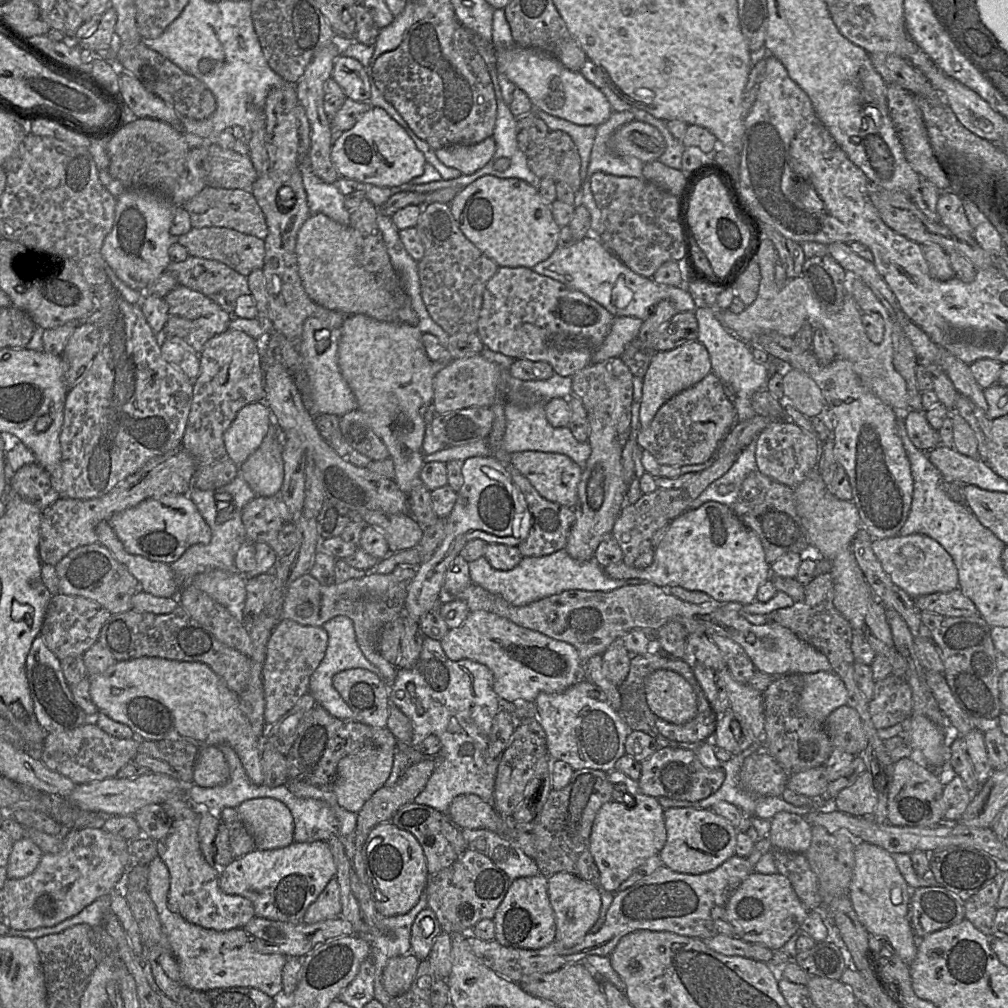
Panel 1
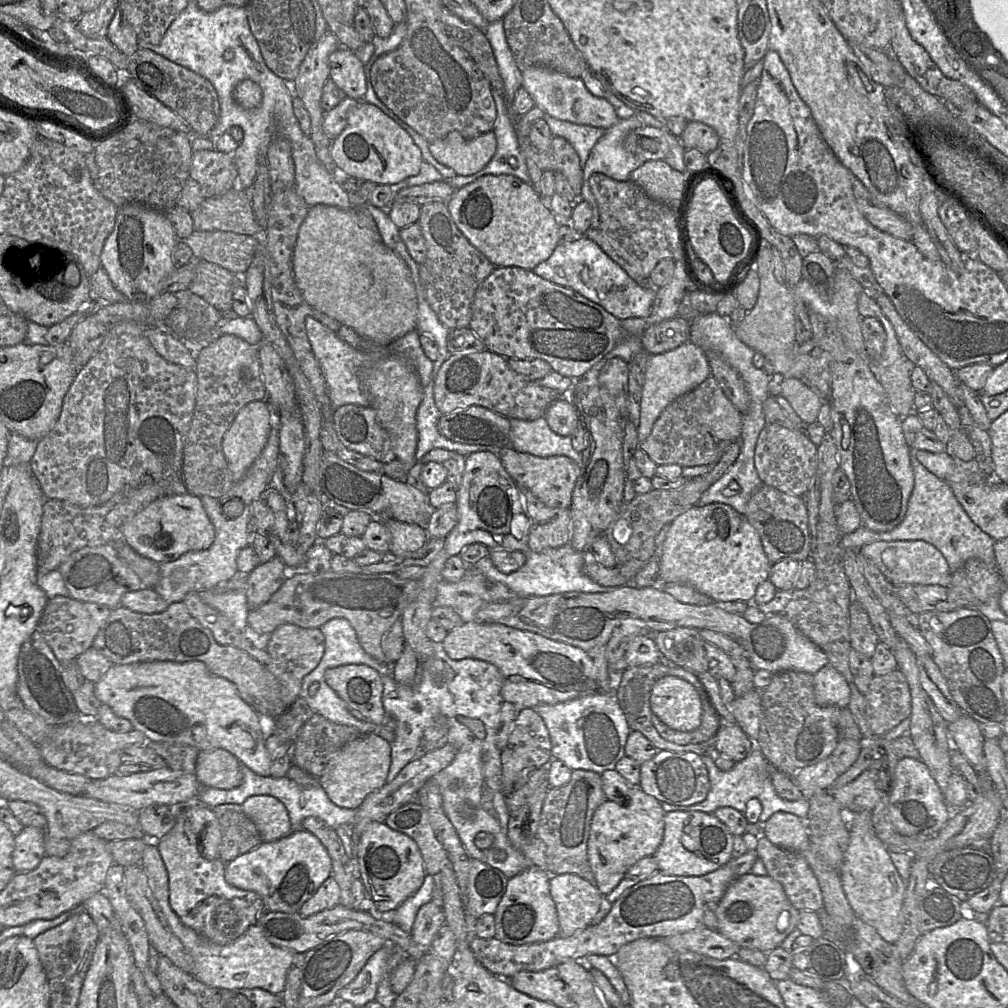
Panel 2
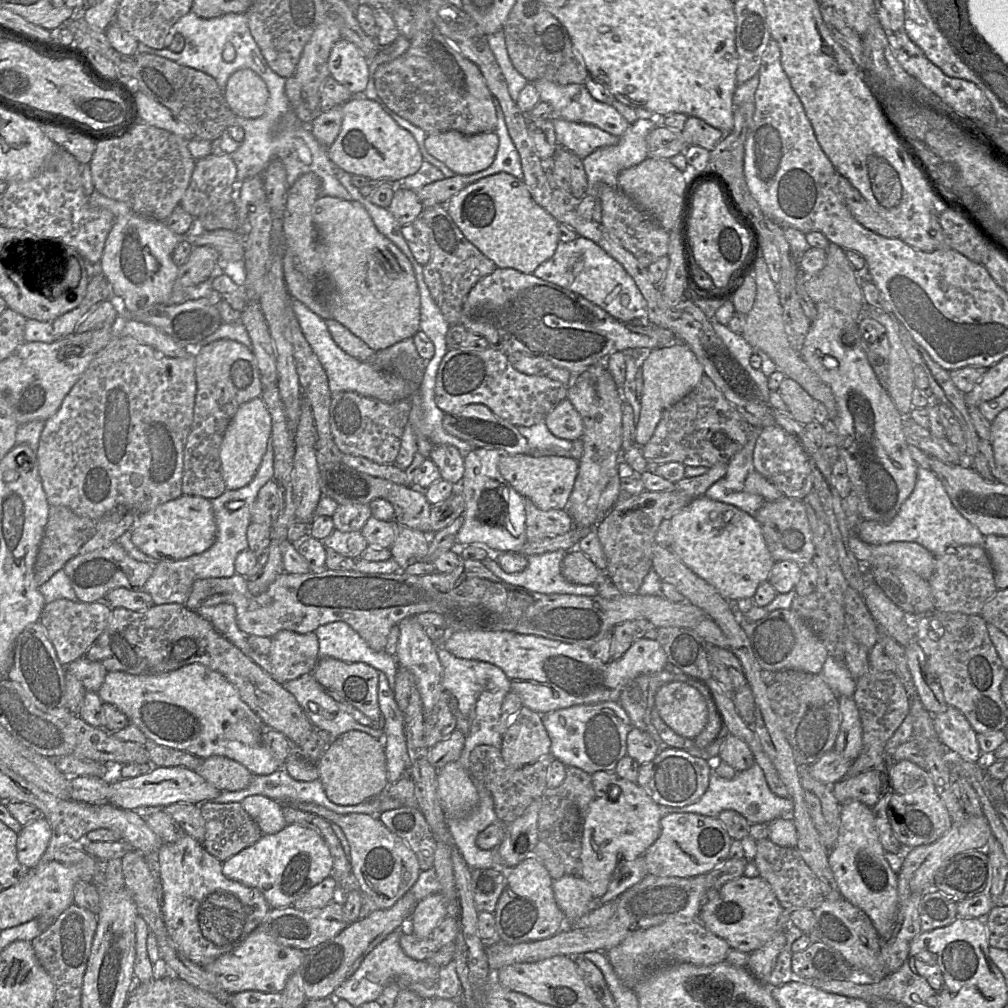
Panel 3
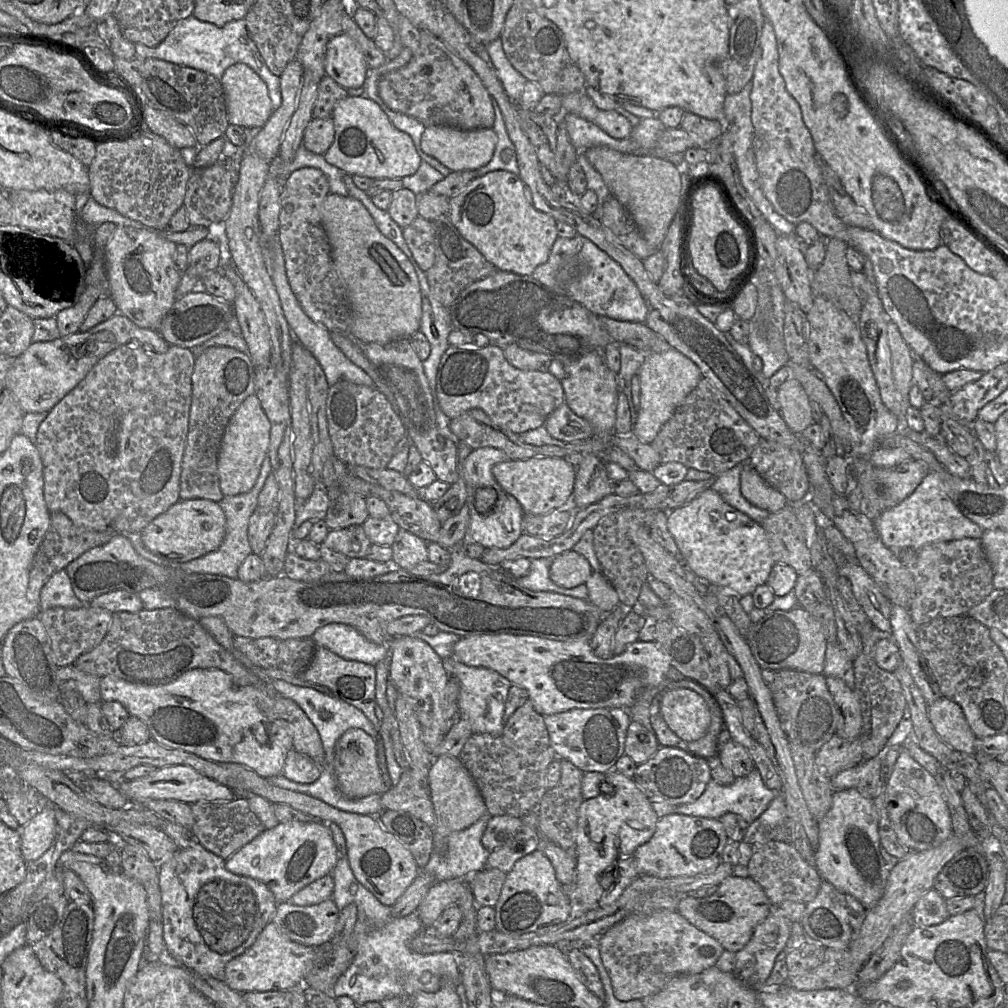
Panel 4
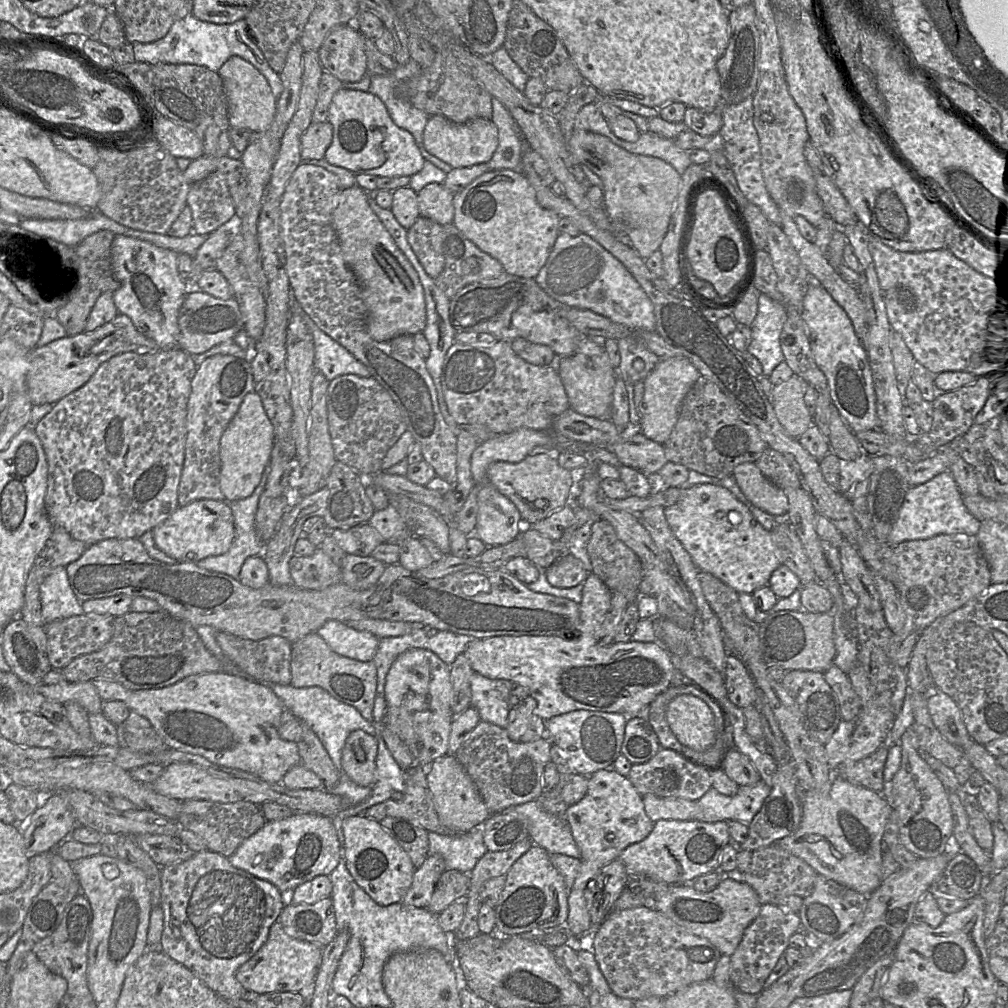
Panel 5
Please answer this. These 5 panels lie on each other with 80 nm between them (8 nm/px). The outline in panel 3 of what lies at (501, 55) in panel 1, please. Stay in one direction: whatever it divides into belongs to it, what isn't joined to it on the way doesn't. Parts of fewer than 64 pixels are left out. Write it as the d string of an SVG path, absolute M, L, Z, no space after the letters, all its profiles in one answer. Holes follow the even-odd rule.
M539 79L531 83L535 85L540 101L553 107L554 117L556 118L594 125L617 137L621 137L630 125L612 105L595 100L584 84L559 85L545 79Z

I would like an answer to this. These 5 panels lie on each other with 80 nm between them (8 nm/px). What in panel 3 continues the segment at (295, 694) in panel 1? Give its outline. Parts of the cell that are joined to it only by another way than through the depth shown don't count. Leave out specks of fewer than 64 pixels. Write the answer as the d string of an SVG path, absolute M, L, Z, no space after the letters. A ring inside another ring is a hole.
M282 630L271 638L269 658L273 667L272 677L283 684L299 678L301 675L312 673L319 660L319 641L315 632L305 634L290 630Z

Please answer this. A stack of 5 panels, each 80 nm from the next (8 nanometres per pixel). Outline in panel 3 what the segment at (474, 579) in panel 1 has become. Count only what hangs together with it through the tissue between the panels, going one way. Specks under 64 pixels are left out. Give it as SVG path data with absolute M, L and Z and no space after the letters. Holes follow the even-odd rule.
M558 550L527 557L528 565L518 573L504 572L495 555L482 561L494 575L508 584L523 587L542 594L570 594L594 597L599 596L593 585L576 585L567 582L561 574L561 563L567 551Z

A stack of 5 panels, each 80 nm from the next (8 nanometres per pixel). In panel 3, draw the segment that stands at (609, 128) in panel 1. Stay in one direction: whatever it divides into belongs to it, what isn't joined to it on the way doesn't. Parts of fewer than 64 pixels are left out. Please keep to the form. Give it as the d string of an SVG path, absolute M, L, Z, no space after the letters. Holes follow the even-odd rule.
M637 119L629 125L616 145L601 147L582 160L587 188L595 199L600 199L601 184L617 187L621 171L638 165L648 157L646 138L656 126L650 119Z

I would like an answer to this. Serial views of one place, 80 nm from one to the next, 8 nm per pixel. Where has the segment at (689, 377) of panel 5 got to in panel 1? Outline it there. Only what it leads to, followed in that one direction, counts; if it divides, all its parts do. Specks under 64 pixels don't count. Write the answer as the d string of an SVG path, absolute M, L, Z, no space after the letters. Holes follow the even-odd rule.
M696 340L670 351L657 352L643 378L640 428L647 428L659 409L673 396L696 385L711 372L712 364L710 355L706 347Z

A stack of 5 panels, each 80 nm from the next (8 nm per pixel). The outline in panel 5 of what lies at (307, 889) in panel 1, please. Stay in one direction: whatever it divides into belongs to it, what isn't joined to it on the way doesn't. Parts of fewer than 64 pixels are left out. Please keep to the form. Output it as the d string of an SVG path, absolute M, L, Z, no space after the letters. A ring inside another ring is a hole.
M298 812L285 819L266 821L229 857L232 866L271 882L284 894L316 876L330 875L340 859L341 844L332 818Z

